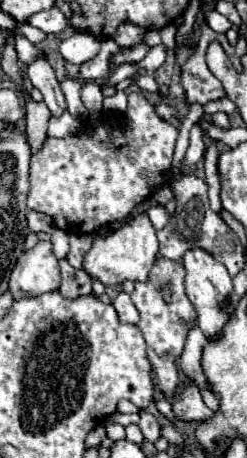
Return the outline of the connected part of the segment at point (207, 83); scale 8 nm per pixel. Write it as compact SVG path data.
M203 22L195 54L181 66L181 86L185 90L185 98L189 104L207 104L211 100L219 100L225 96L221 82L211 74L211 70L205 64L205 52L209 42L213 40L227 42L225 34L213 32L207 26L207 22Z

